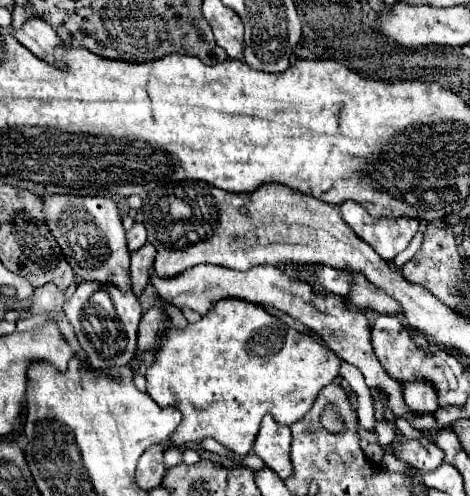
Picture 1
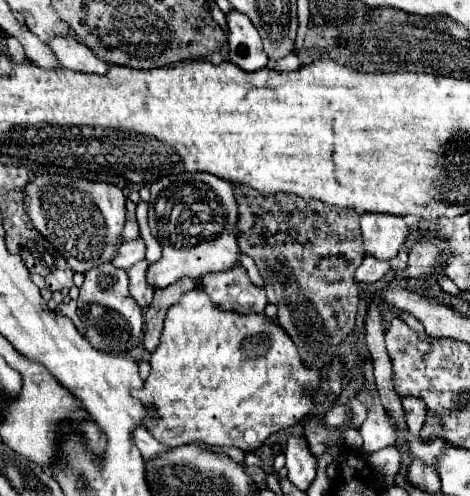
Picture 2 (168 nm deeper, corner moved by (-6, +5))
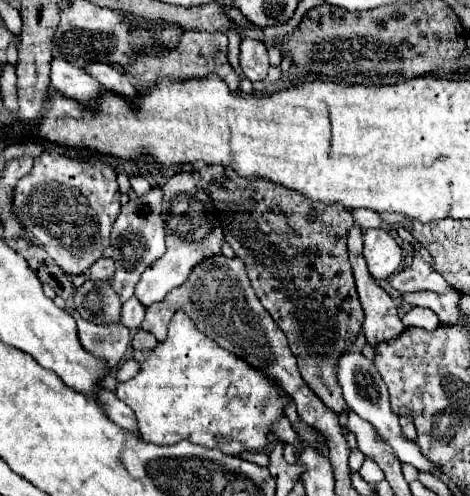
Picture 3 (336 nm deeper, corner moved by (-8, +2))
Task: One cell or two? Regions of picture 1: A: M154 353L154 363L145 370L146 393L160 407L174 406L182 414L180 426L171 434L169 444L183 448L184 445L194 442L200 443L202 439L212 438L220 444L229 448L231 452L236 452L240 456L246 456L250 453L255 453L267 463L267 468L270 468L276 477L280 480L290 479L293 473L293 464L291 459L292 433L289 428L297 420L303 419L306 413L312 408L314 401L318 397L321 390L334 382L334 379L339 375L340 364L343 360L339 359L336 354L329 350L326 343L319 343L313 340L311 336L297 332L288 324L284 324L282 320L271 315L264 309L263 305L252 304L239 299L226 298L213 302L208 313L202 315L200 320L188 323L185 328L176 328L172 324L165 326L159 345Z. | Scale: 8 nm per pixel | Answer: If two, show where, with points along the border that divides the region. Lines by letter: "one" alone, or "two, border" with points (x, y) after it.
A: two, border (288, 427), (277, 423), (269, 413), (266, 413), (261, 418), (252, 451)

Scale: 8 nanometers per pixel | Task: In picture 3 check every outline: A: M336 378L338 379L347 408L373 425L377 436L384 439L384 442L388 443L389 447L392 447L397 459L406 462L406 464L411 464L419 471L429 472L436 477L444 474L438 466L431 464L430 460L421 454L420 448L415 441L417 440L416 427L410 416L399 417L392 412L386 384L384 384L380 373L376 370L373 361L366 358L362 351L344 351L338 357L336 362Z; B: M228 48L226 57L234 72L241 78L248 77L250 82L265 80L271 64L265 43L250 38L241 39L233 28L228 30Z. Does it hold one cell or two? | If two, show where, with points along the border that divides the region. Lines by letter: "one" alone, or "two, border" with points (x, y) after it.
A: two, border (399, 417), (399, 428), (408, 439), (414, 441)
B: two, border (242, 39), (239, 43), (238, 60), (240, 68), (246, 76)

